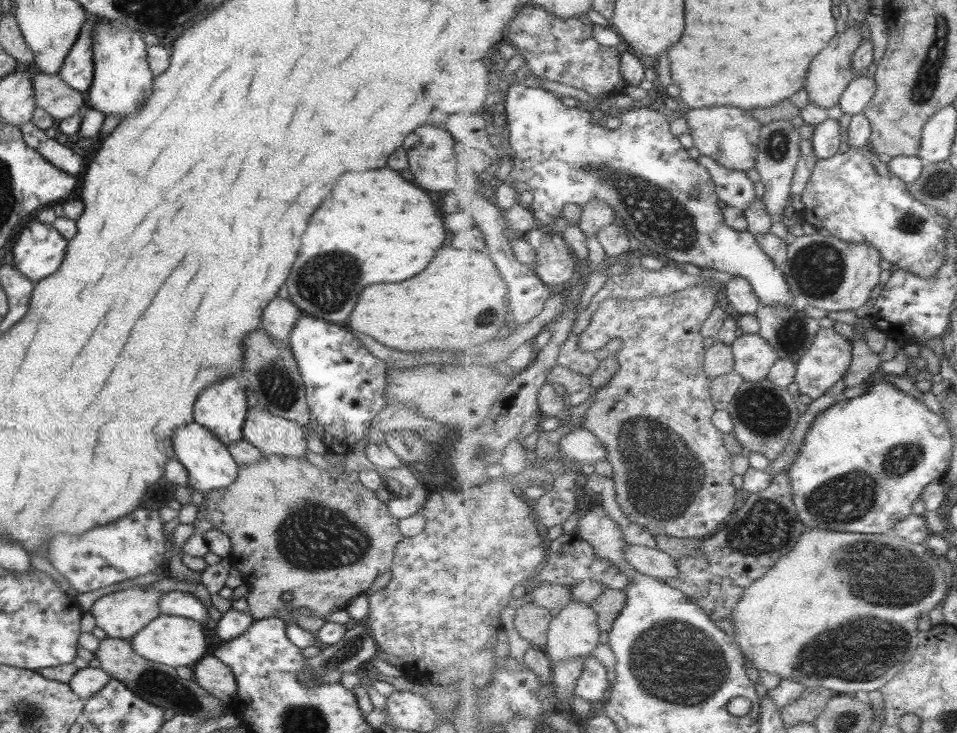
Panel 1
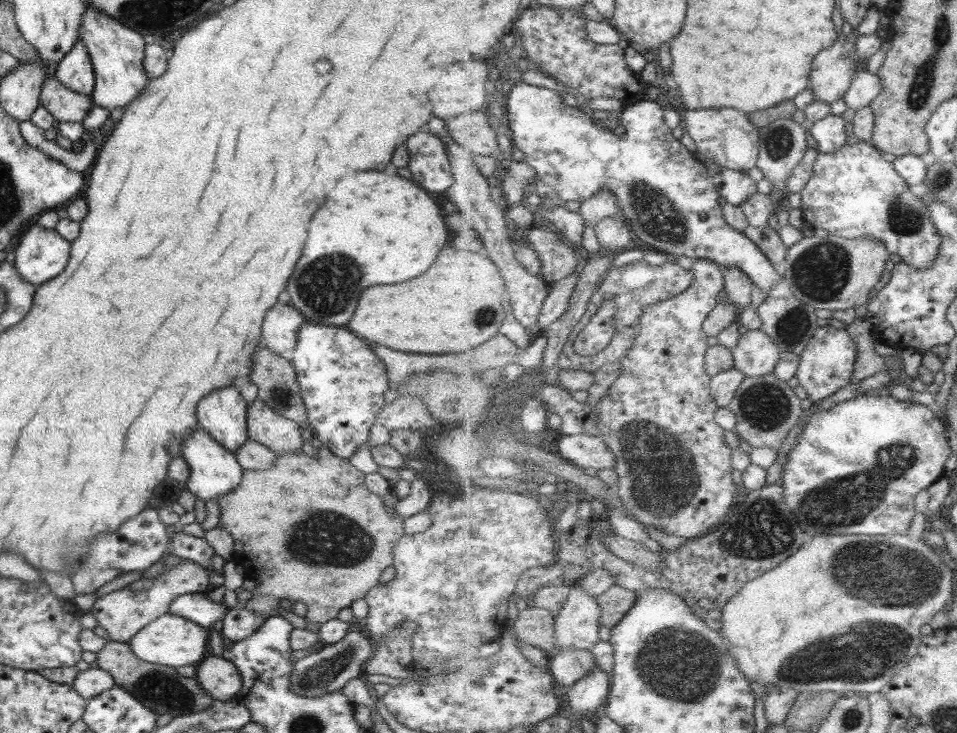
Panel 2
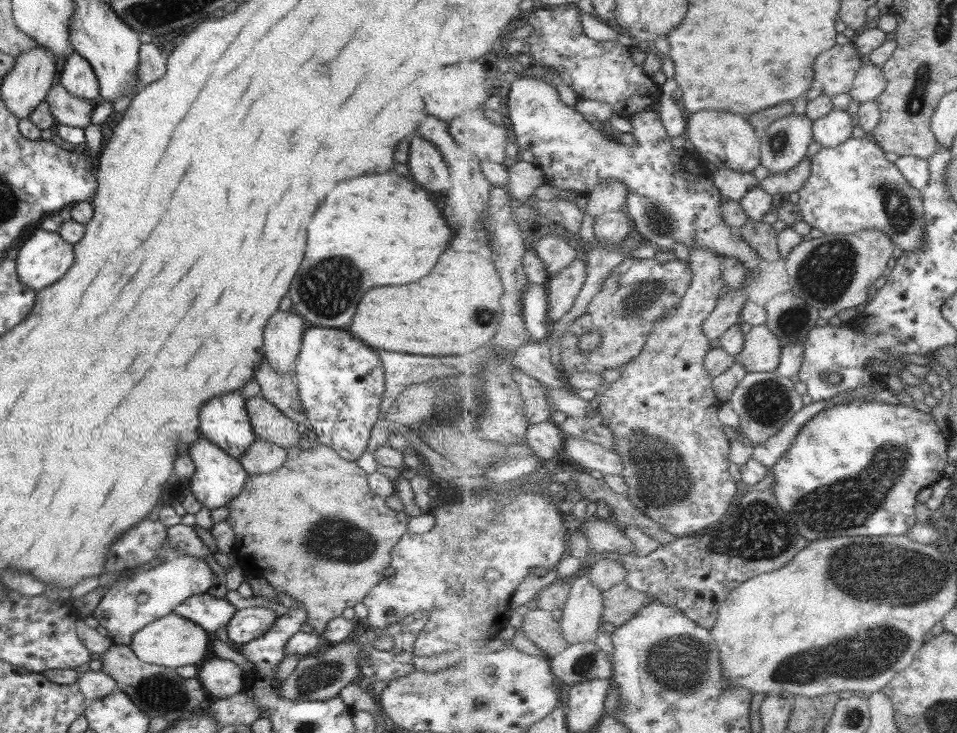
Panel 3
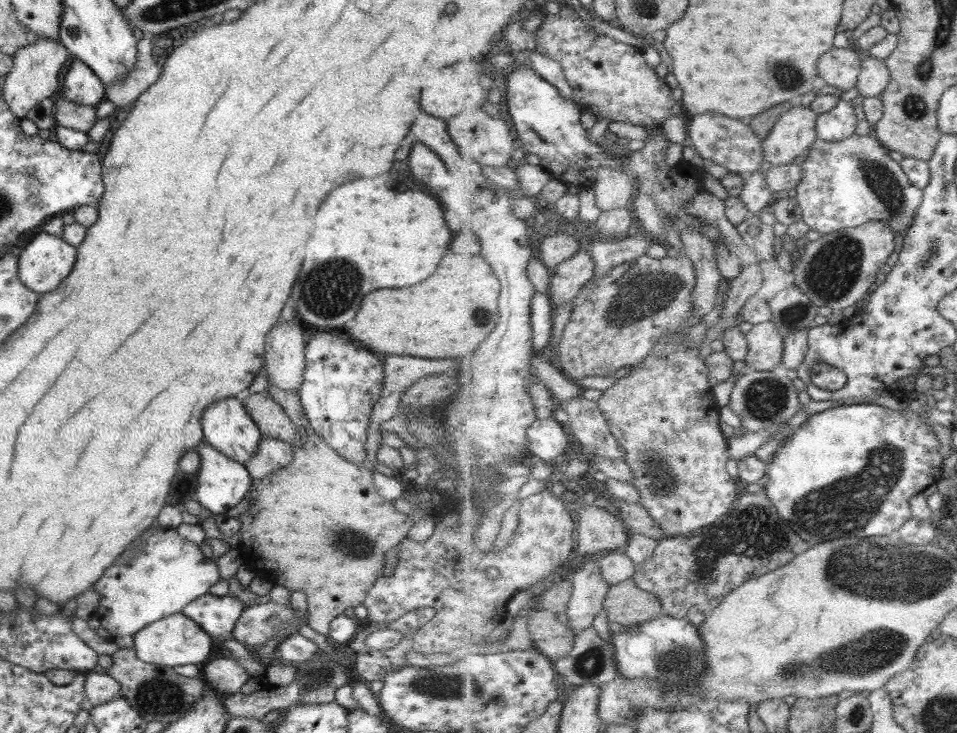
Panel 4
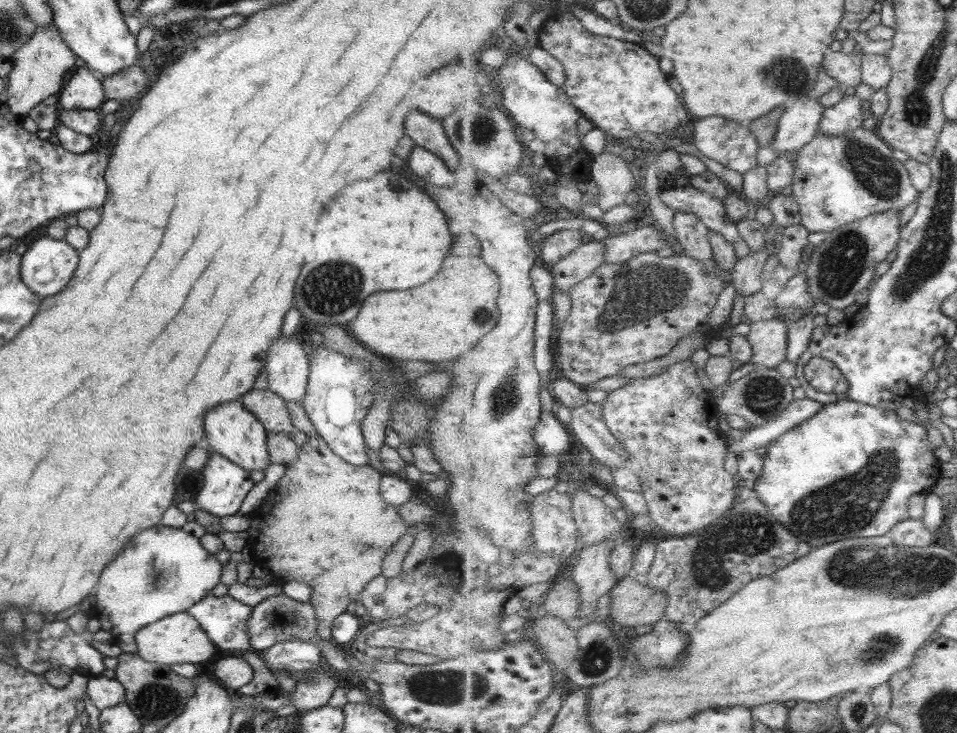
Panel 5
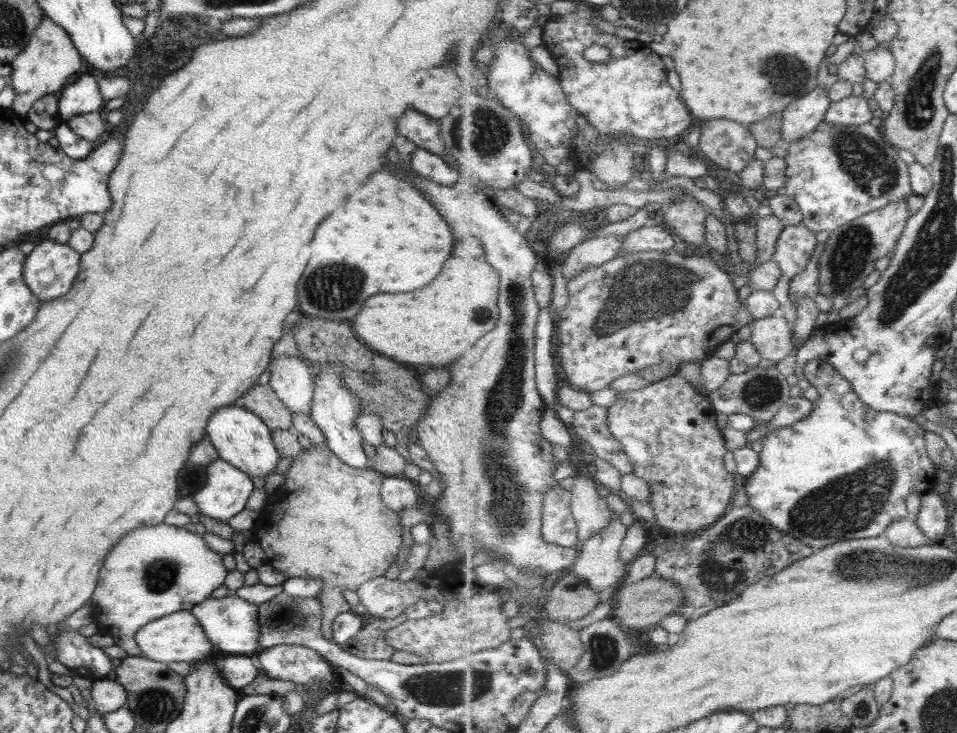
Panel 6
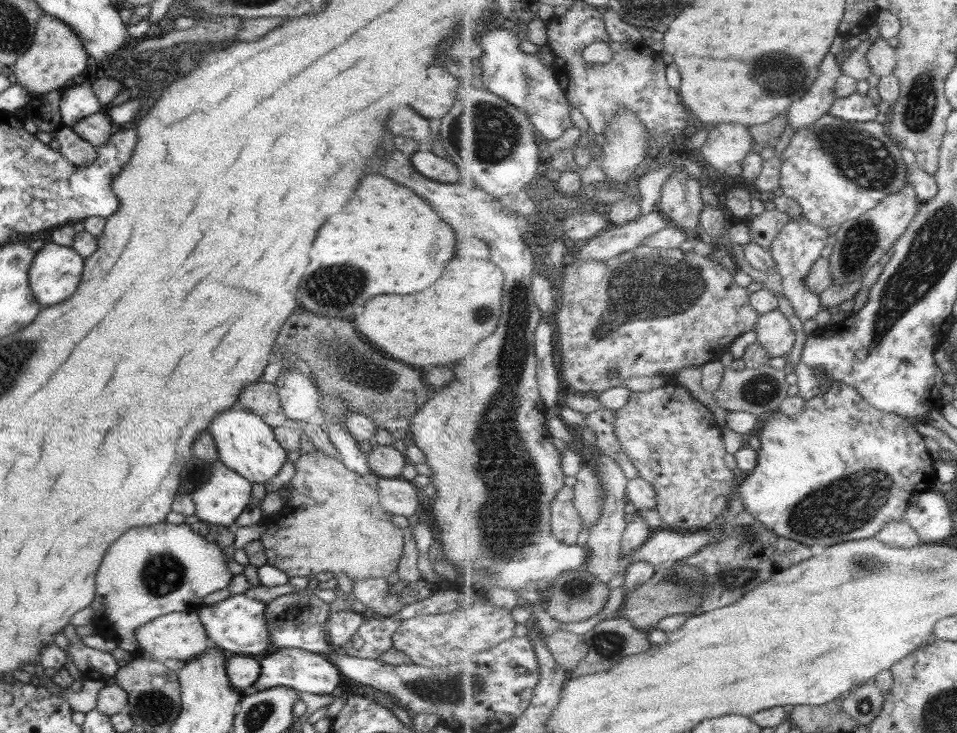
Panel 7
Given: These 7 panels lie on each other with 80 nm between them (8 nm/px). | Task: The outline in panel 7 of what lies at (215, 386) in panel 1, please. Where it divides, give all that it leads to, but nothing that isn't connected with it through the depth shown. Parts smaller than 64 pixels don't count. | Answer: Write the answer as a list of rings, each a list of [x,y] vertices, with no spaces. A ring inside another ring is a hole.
[[[227,409],[214,416],[206,428],[216,446],[218,461],[237,474],[245,477],[251,484],[263,485],[275,478],[283,466],[286,452],[274,437],[272,428],[260,416],[245,409]]]

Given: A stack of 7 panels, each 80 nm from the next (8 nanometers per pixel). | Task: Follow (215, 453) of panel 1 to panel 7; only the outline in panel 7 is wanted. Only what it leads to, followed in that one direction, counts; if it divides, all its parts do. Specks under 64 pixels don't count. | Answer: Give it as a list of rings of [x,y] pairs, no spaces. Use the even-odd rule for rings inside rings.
[[[217,460],[211,462],[208,480],[197,490],[194,490],[190,498],[194,502],[194,514],[199,521],[205,524],[218,524],[229,528],[234,518],[237,518],[239,513],[249,504],[249,501],[252,500],[252,491],[253,484]]]

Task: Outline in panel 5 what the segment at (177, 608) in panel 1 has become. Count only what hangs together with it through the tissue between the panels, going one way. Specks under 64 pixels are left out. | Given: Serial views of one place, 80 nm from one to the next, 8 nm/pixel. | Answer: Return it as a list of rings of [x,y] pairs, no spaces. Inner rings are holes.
[[[229,595],[202,596],[186,613],[194,618],[208,639],[221,650],[249,650],[244,631],[246,618],[252,606],[245,605]]]

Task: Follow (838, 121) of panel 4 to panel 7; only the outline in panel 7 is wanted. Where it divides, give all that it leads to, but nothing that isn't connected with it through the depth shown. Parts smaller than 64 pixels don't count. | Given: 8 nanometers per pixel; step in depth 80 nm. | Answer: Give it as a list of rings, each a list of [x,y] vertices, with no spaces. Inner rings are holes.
[[[855,92],[849,96],[837,98],[828,113],[849,122],[871,122],[877,118],[879,108],[869,96]]]

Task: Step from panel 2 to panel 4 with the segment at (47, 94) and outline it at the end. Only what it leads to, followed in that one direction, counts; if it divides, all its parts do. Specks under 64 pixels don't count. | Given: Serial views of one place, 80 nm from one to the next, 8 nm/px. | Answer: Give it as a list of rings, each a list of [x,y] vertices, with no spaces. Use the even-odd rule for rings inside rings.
[[[55,89],[52,94],[53,118],[56,127],[65,127],[86,133],[96,121],[95,107],[89,105],[75,104],[68,101],[61,89]]]

